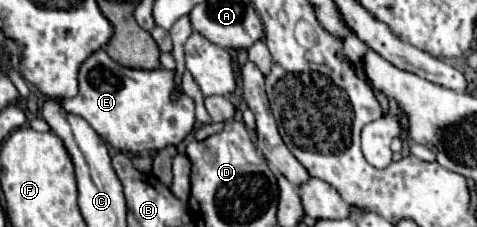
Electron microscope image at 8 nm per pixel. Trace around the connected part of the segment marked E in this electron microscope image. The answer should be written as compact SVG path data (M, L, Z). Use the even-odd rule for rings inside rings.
M103 49L95 51L79 69L79 93L73 99L63 99L61 107L67 113L83 117L97 135L113 145L121 153L141 153L141 151L159 151L167 145L179 145L189 133L195 129L195 103L179 89L179 97L171 99L173 91L177 91L175 71L169 69L153 69L153 71L139 71L127 69L113 61Z

